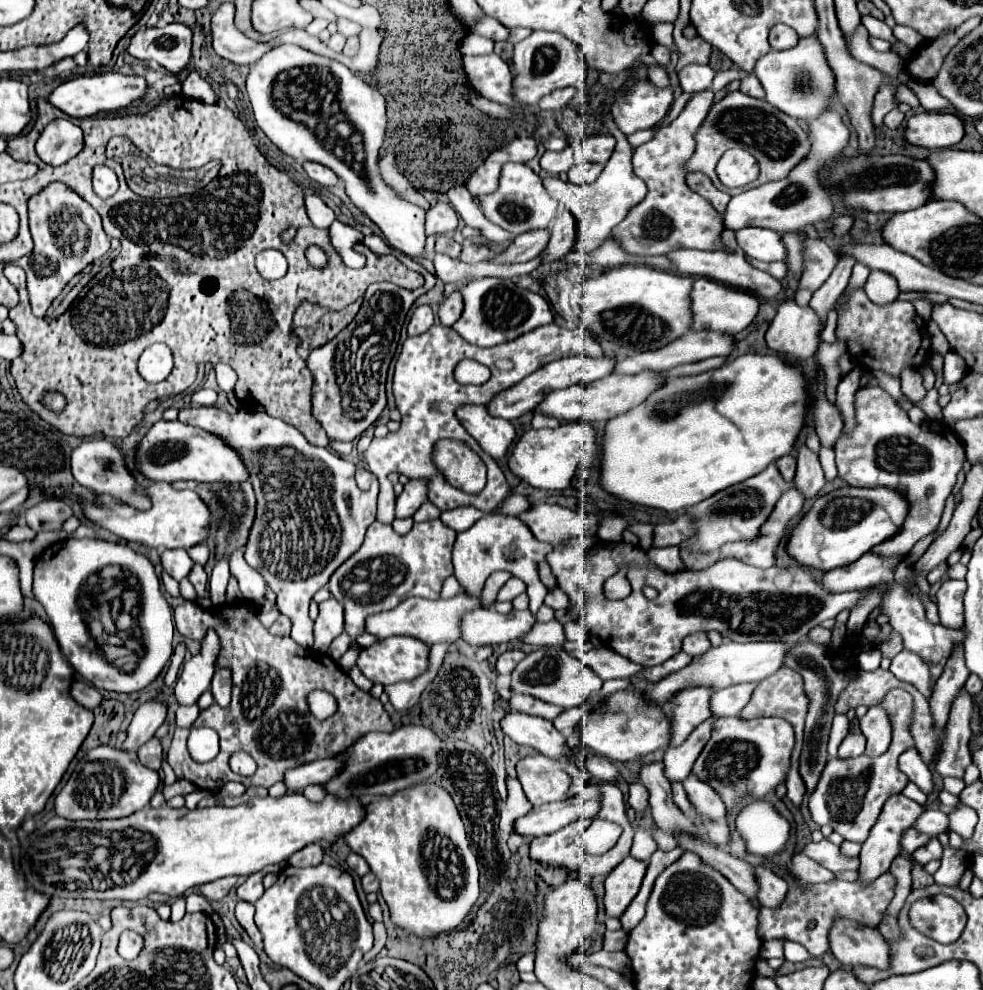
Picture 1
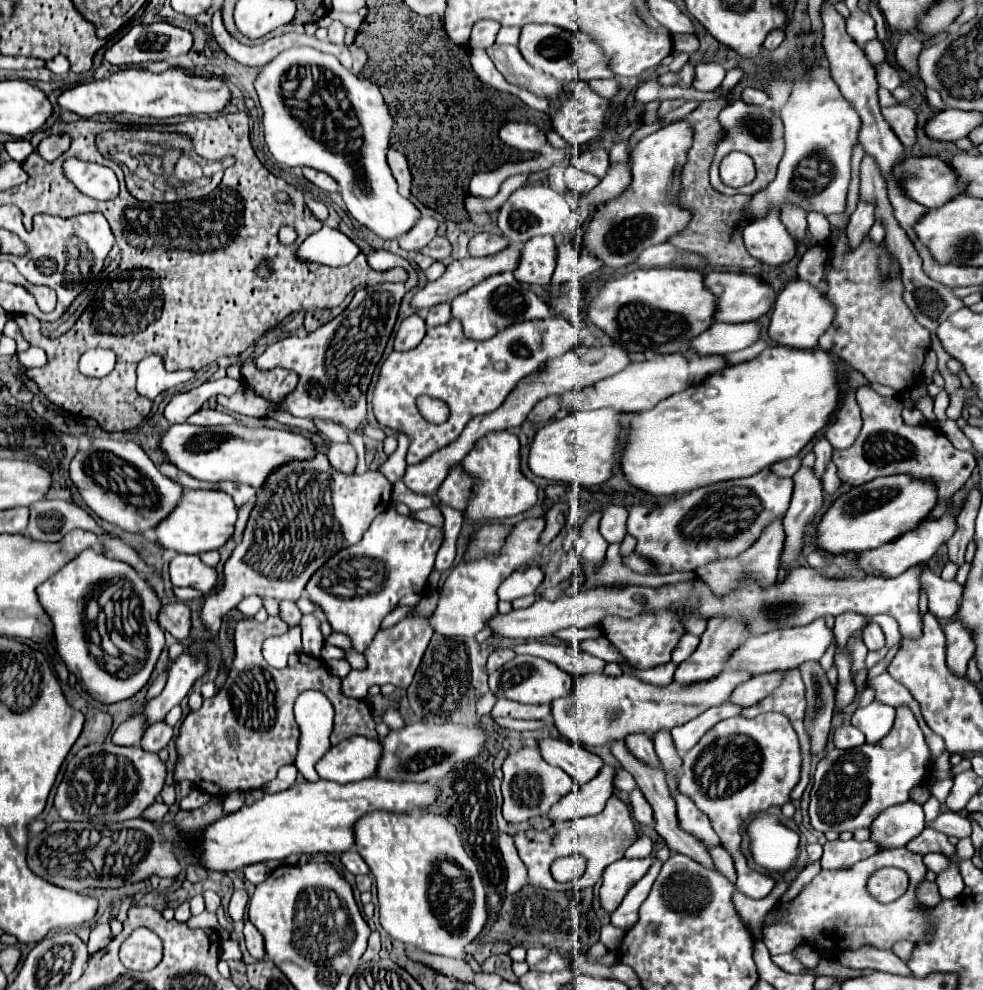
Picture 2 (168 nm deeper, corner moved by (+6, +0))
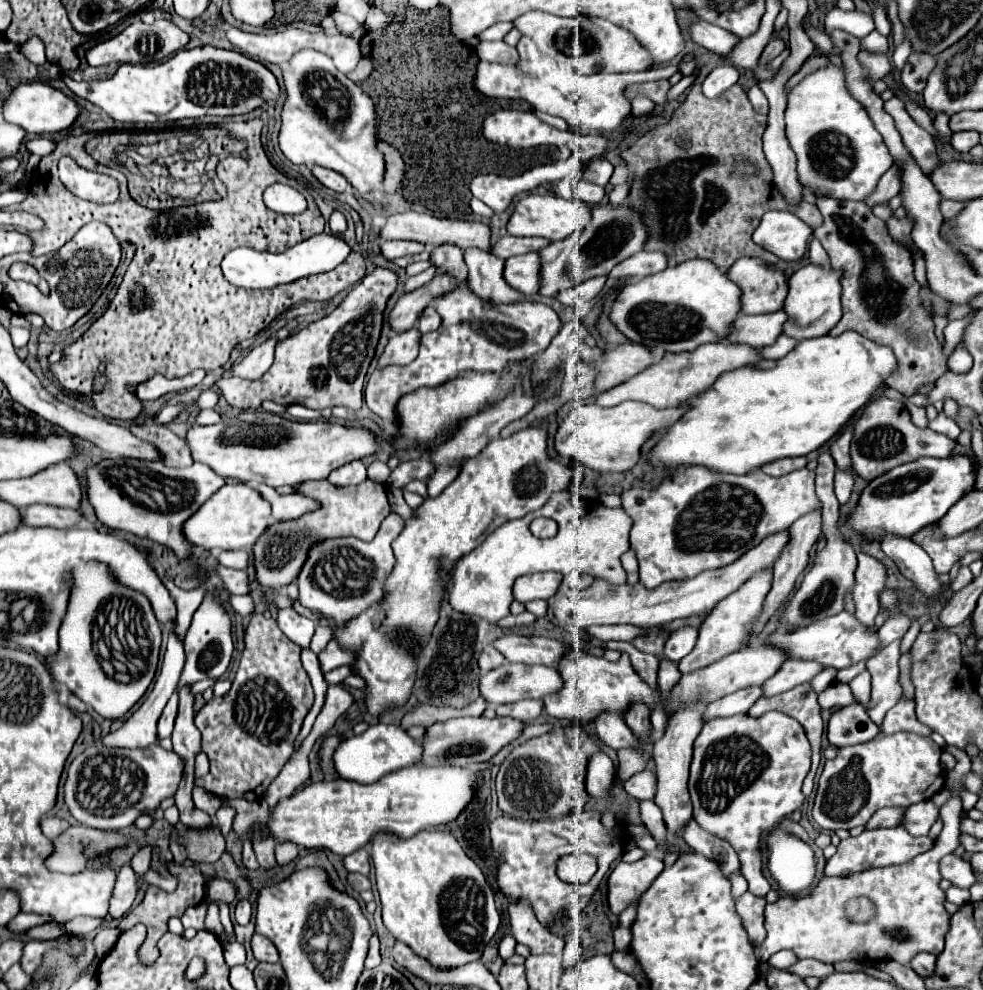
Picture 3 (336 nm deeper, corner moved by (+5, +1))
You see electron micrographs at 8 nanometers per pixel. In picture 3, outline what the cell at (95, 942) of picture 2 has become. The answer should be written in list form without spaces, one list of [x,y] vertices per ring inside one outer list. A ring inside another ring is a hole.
[[[126,863],[126,865],[122,865],[122,869],[118,873],[114,895],[110,899],[110,917],[114,921],[124,917],[130,911],[130,907],[136,899],[136,893],[138,893],[138,875],[134,873],[132,865]]]

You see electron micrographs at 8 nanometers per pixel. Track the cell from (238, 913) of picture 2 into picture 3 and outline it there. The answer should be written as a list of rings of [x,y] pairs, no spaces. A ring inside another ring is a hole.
[[[246,899],[238,901],[238,905],[236,905],[236,921],[238,921],[238,925],[248,925],[250,923],[250,915],[252,915],[250,901],[246,901]]]

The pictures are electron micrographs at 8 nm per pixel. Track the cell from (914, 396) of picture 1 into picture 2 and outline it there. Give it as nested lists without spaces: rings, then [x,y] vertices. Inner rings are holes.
[[[929,394],[921,396],[921,400],[917,400],[915,408],[925,416],[925,420],[927,420],[927,422],[935,422],[935,420],[937,420],[937,418],[935,418],[935,414],[933,414],[933,398],[931,398]]]

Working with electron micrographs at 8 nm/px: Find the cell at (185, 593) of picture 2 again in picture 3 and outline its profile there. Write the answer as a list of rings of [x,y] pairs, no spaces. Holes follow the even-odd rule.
[[[231,595],[228,603],[232,608],[235,608],[236,612],[242,617],[249,616],[254,611],[254,603],[249,595]]]

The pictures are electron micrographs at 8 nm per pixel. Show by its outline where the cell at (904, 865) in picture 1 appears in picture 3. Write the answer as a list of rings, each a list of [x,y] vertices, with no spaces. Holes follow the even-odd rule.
[[[950,797],[940,807],[940,819],[944,819],[944,829],[940,837],[934,841],[934,849],[930,853],[922,853],[914,857],[914,861],[908,861],[906,865],[896,867],[880,867],[880,869],[868,869],[866,873],[856,873],[854,877],[824,877],[816,889],[812,889],[806,897],[784,897],[778,899],[772,905],[766,905],[766,931],[768,937],[762,945],[754,947],[754,955],[758,961],[768,961],[770,955],[780,951],[780,947],[798,947],[796,957],[804,959],[818,959],[822,963],[836,963],[844,959],[858,959],[858,961],[896,961],[900,965],[910,965],[912,957],[918,953],[942,953],[944,949],[944,935],[950,927],[950,915],[944,909],[946,893],[940,889],[940,859],[948,853],[952,853],[960,843],[960,813],[962,813],[962,801],[960,797]],[[852,897],[868,897],[874,901],[878,915],[868,923],[852,923],[846,917],[844,905]]]

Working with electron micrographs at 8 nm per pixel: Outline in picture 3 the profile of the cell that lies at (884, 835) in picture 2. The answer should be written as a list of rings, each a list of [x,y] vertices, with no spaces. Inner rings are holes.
[[[922,801],[906,809],[906,823],[902,823],[914,835],[928,835],[930,827],[938,819],[938,807],[934,801]]]

